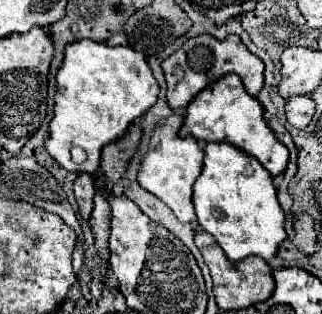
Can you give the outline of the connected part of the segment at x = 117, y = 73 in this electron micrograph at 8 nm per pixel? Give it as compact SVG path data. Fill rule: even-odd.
M87 38L65 46L65 58L55 82L55 116L49 124L45 150L65 170L77 174L95 174L99 168L101 148L121 138L127 126L157 102L159 94L159 84L141 52L135 52L129 46L107 46ZM71 146L81 146L87 152L83 164L71 162Z

